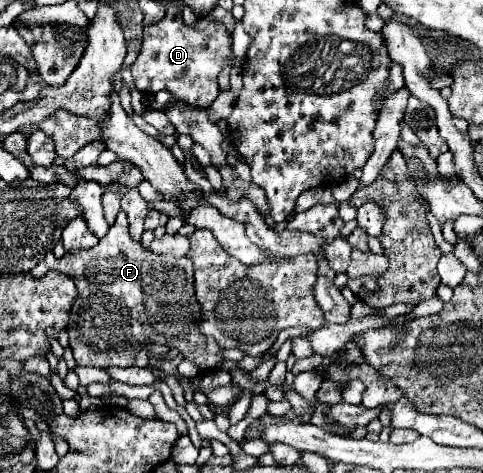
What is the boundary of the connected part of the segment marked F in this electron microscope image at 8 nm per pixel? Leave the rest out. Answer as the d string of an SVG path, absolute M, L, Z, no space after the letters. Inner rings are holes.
M124 211L96 247L66 253L62 273L74 279L80 293L72 309L76 323L68 327L70 347L80 365L132 367L140 343L176 347L206 371L222 361L220 345L198 331L202 313L194 297L192 261L174 255L146 255L146 249L130 237Z

